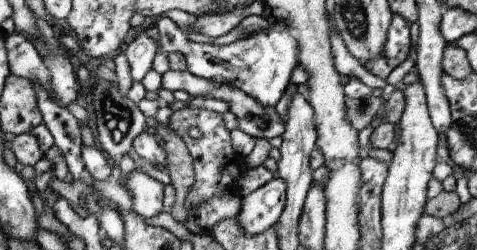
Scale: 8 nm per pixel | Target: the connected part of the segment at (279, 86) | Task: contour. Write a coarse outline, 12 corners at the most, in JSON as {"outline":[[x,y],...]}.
{"outline":[[157,18],[163,54],[276,107],[299,66],[289,25],[230,45]]}

